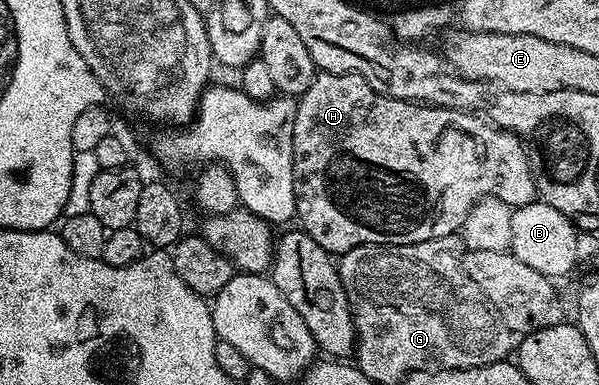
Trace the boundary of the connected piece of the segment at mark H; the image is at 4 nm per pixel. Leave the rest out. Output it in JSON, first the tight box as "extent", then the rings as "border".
{"extent":[292,71,538,257],"border":[[[329,71],[317,73],[312,78],[311,85],[308,86],[300,96],[296,99],[296,116],[294,117],[294,133],[292,134],[292,173],[294,175],[294,197],[296,198],[296,219],[299,226],[307,233],[311,239],[318,241],[318,245],[322,245],[322,249],[326,249],[333,256],[339,257],[344,252],[354,249],[355,247],[363,247],[365,245],[387,245],[397,247],[398,245],[414,245],[418,241],[430,241],[438,237],[446,237],[447,235],[456,235],[460,228],[463,227],[466,217],[470,213],[470,209],[480,199],[497,199],[506,204],[507,207],[517,208],[525,207],[527,203],[537,202],[538,192],[536,189],[536,179],[532,171],[528,168],[528,155],[525,144],[520,136],[512,134],[511,131],[501,131],[500,128],[492,126],[487,119],[481,119],[478,115],[473,115],[471,111],[455,111],[449,107],[430,107],[426,103],[412,103],[408,99],[395,99],[389,95],[379,95],[376,90],[369,85],[360,75],[335,75]]]}

